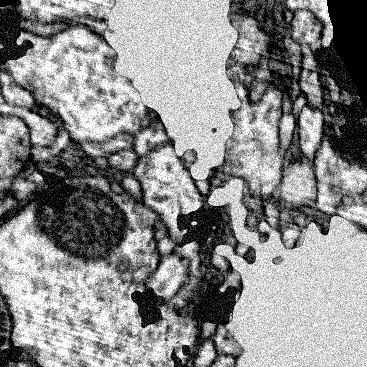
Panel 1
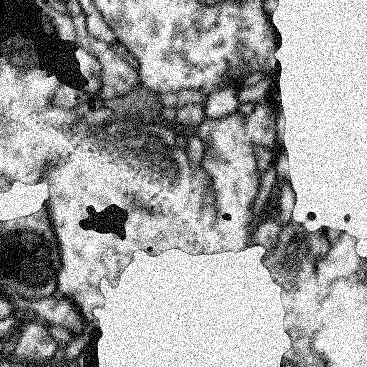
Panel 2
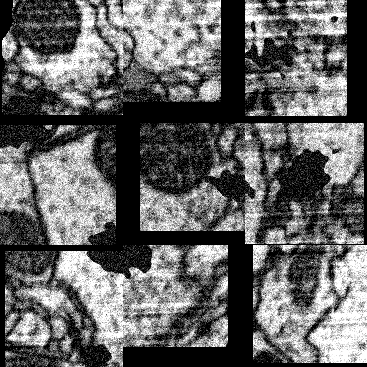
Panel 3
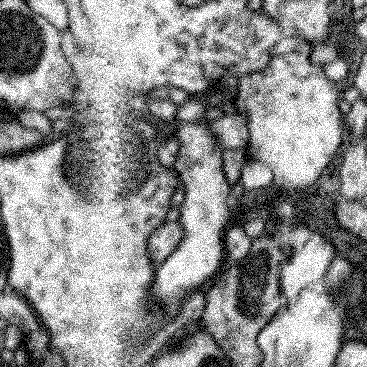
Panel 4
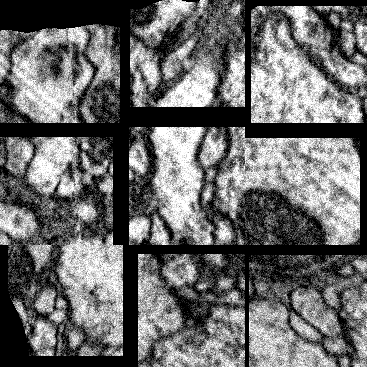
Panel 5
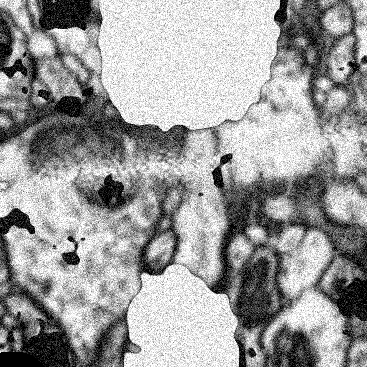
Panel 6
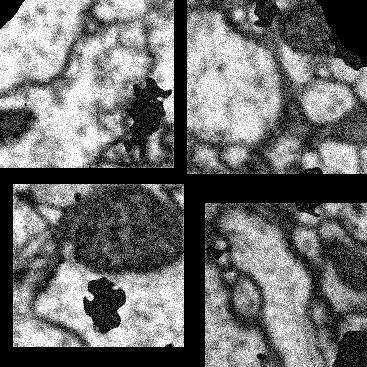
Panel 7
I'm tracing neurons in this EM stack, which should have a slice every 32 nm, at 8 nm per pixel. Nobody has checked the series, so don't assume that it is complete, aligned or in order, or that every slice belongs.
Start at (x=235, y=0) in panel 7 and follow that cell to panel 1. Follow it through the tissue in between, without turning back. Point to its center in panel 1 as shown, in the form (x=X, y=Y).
(x=309, y=86)

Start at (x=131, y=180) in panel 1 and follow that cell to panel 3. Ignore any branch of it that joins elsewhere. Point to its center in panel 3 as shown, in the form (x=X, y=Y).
(x=228, y=136)

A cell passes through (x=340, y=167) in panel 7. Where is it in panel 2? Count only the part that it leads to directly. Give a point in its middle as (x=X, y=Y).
(x=344, y=258)

